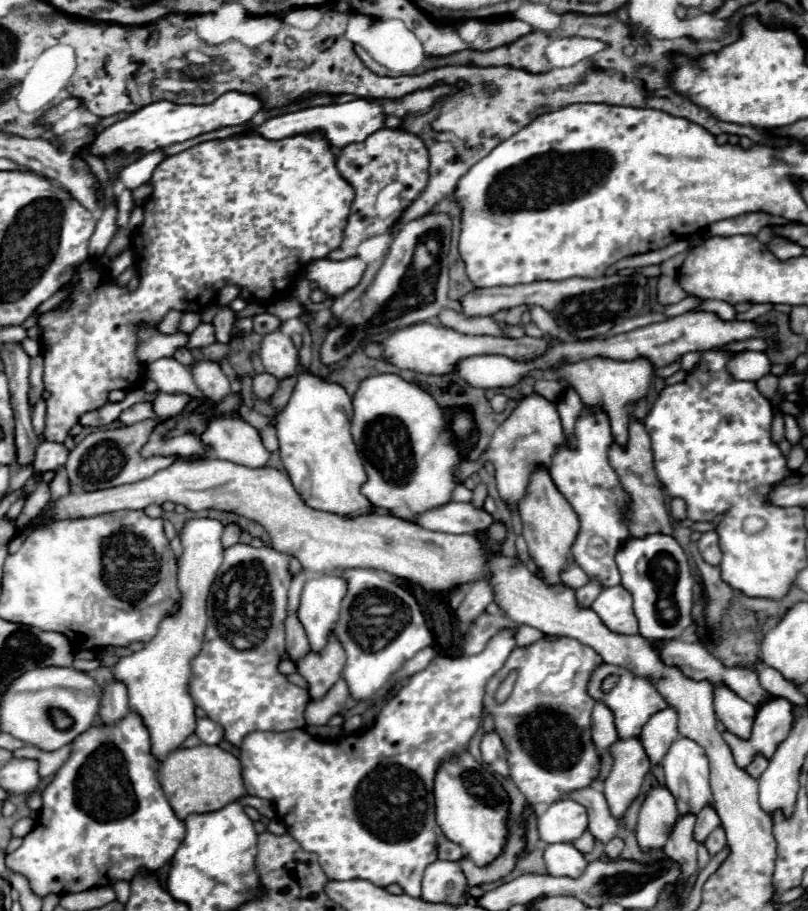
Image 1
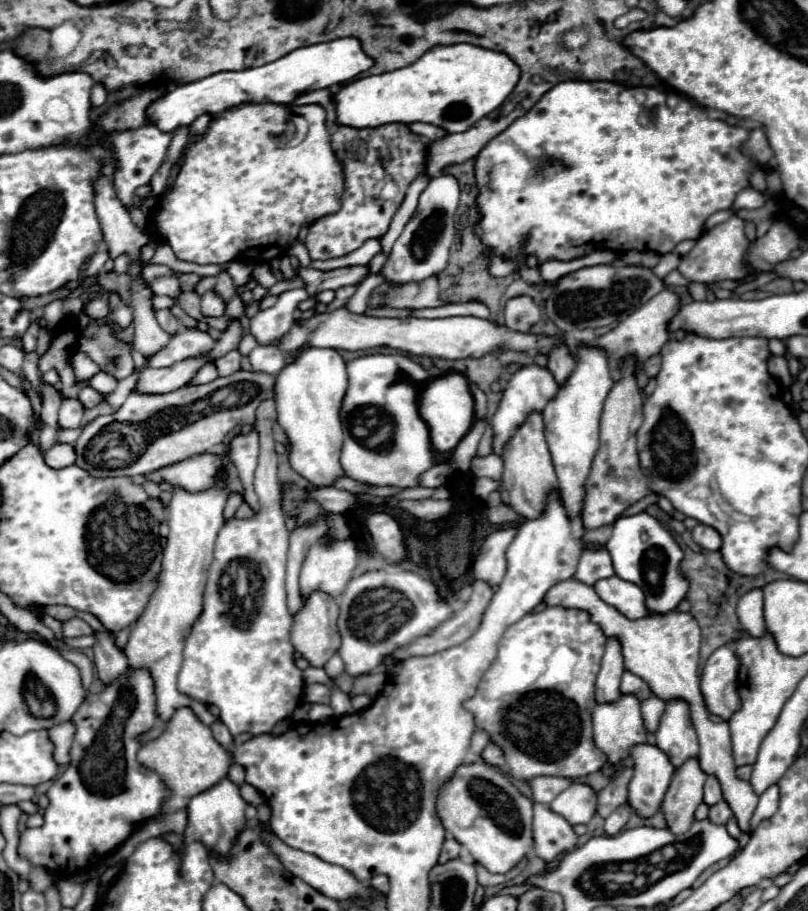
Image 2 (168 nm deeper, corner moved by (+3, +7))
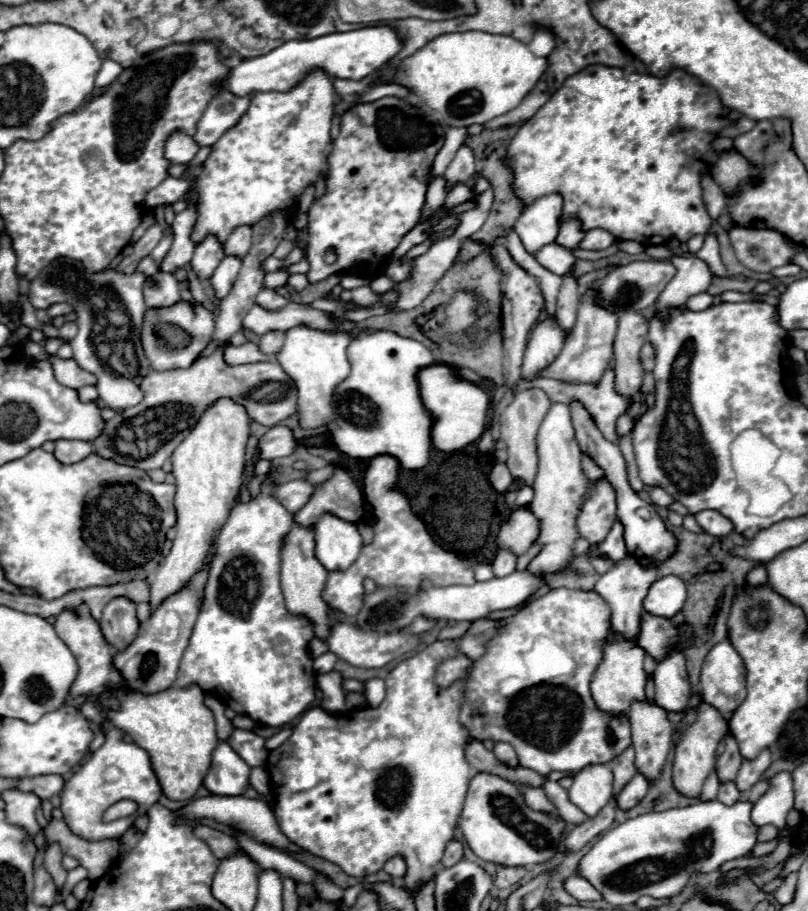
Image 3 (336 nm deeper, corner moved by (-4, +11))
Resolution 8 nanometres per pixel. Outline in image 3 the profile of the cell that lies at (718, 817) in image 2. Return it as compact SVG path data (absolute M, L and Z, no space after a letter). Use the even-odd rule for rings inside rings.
M722 782L718 790L718 800L724 804L734 804L740 800L740 790L736 788L734 782Z

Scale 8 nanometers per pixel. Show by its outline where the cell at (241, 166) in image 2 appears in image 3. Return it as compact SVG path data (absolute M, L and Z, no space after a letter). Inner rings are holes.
M312 70L288 92L258 92L254 94L248 112L240 122L230 128L216 144L208 160L204 162L202 176L194 180L194 188L200 194L198 222L194 228L194 242L204 240L208 234L218 236L220 242L242 224L256 224L272 210L284 210L292 206L308 184L314 184L320 174L326 174L326 160L332 150L330 124L334 116L334 86L324 70Z

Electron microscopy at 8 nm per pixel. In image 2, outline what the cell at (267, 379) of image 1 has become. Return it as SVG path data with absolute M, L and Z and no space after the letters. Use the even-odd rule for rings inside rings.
M257 346L249 354L249 362L253 366L253 372L277 376L277 372L285 366L285 352L281 352L277 346Z

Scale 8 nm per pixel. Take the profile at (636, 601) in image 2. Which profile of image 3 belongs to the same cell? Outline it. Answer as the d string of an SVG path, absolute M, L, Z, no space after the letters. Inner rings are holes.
M662 576L650 586L648 596L644 598L644 610L654 616L672 618L682 610L684 600L686 600L684 582L678 576Z

